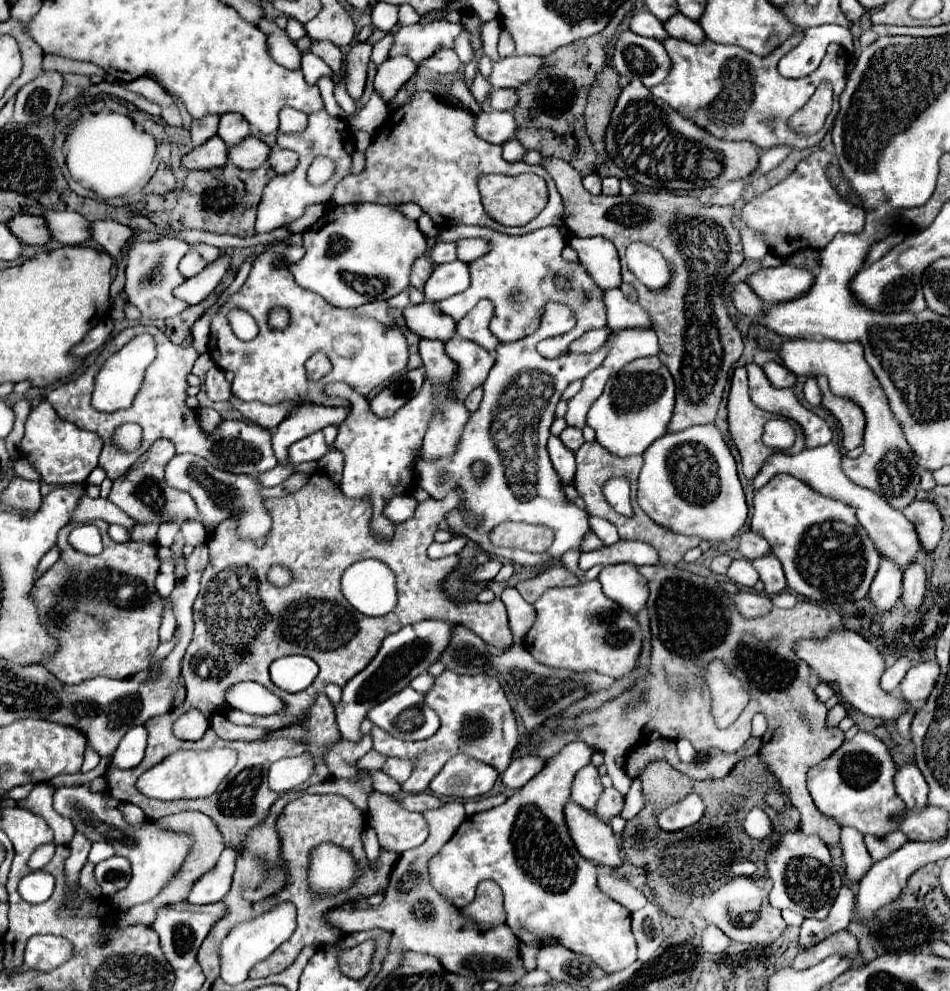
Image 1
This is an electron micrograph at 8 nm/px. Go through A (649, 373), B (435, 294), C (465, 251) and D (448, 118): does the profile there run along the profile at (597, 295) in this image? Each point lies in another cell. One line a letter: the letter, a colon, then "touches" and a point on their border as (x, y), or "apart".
A: apart
B: touches (458, 292)
C: touches (474, 238)
D: touches (500, 231)

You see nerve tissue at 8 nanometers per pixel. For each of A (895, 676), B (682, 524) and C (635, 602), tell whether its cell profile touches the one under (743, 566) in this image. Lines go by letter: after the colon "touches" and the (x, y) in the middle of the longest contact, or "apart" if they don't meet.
A: apart
B: apart
C: apart

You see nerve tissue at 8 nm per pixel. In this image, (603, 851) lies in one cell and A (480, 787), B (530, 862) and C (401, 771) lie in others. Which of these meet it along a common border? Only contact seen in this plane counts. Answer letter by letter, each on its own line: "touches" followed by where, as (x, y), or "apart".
A: apart
B: touches (573, 839)
C: apart

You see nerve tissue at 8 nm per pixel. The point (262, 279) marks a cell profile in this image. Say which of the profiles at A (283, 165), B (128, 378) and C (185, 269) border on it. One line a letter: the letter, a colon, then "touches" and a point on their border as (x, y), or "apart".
A: apart
B: apart
C: apart

